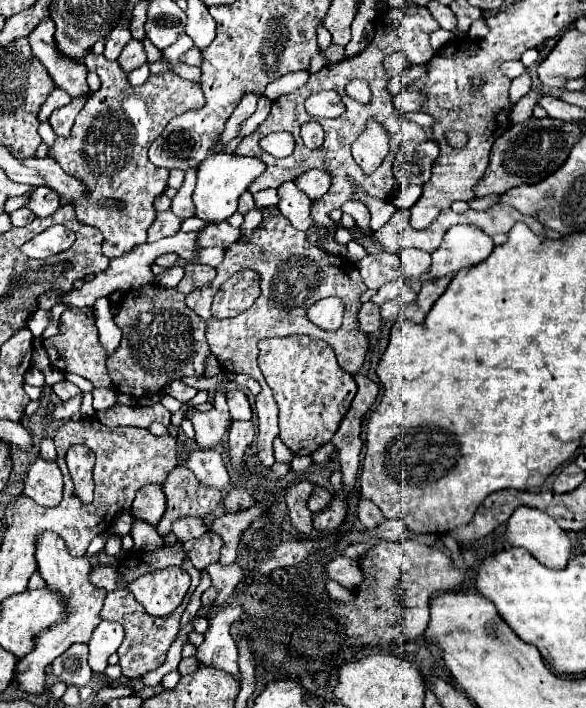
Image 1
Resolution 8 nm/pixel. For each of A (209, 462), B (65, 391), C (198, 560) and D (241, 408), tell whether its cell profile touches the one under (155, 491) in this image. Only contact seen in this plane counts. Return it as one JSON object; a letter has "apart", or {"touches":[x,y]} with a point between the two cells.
{"A":"apart","B":"apart","C":"apart","D":"apart"}

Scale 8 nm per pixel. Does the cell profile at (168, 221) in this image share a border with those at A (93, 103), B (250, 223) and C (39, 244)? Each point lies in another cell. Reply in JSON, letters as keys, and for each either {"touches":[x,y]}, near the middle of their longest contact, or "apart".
{"A":{"touches":[150,225]},"B":"apart","C":"apart"}

